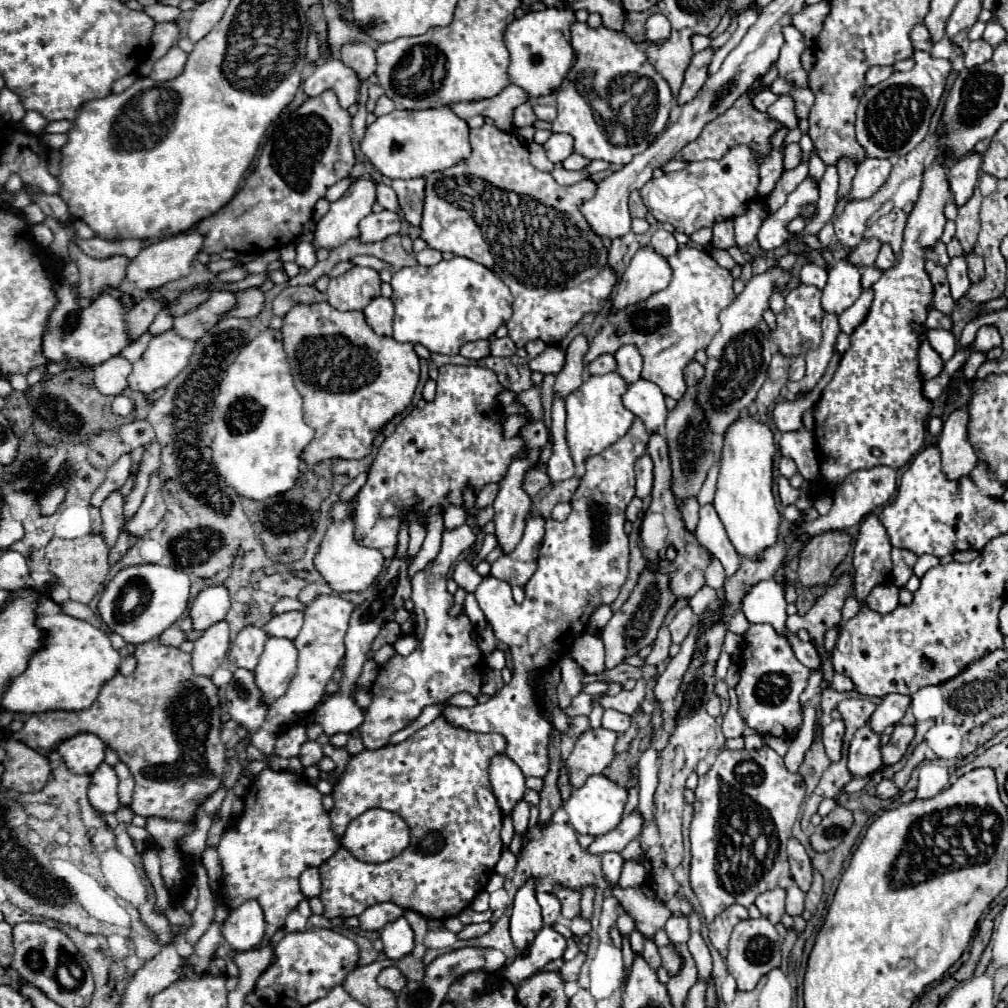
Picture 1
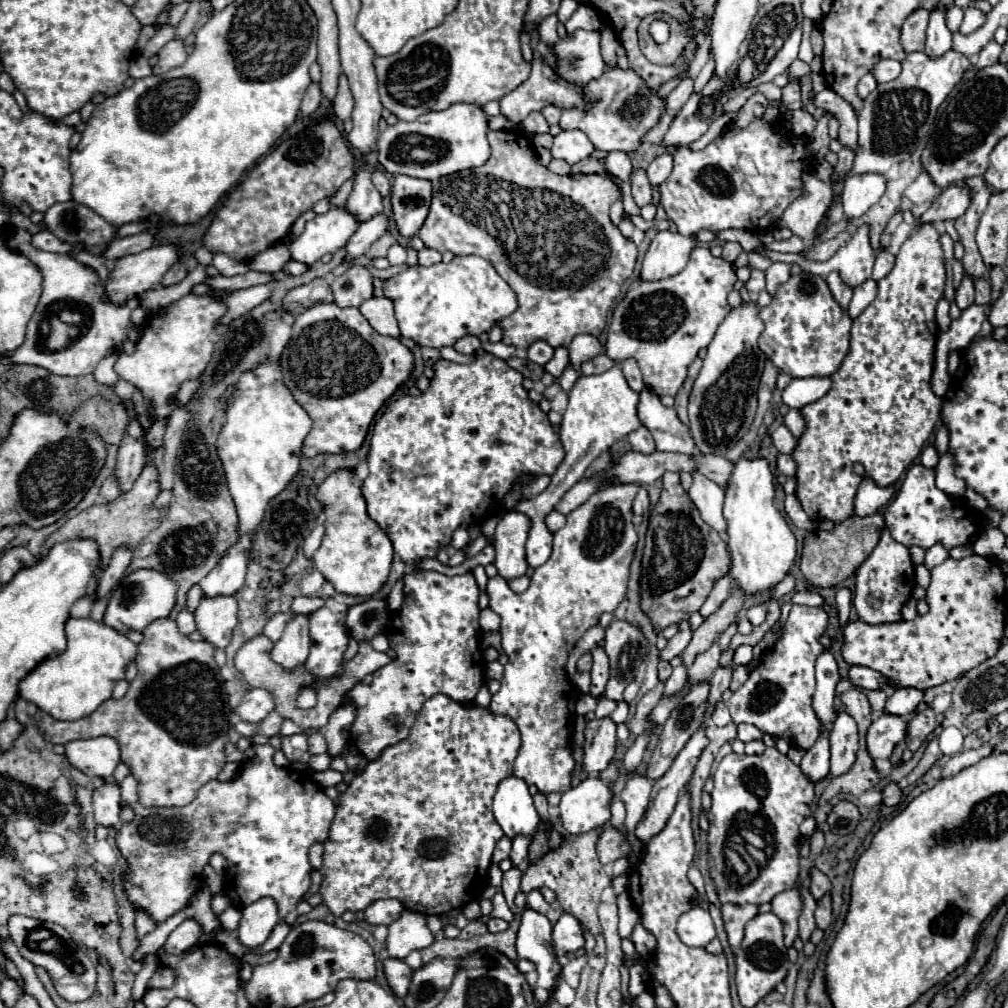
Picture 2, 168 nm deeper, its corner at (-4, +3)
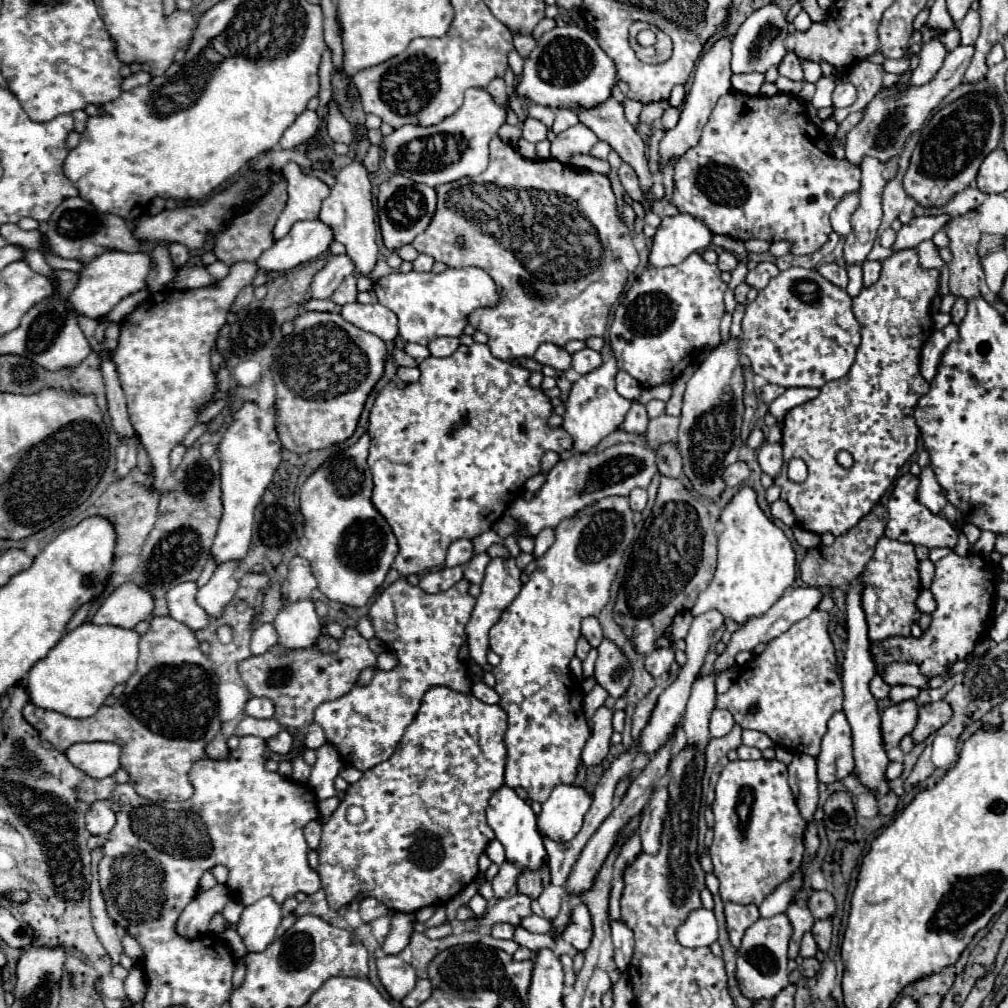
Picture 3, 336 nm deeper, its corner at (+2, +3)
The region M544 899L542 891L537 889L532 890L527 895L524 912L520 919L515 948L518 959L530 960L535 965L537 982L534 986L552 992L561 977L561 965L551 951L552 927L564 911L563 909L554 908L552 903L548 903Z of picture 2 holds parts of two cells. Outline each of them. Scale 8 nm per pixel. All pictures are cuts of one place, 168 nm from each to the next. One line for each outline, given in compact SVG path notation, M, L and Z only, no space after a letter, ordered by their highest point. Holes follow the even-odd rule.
M532 890L530 894L527 895L525 907L528 907L533 910L537 910L541 914L544 914L551 924L554 925L562 916L564 912L563 909L557 909L552 906L552 903L548 903L544 900L544 896L541 890Z
M524 908L515 944L518 959L533 962L537 975L534 986L552 992L561 977L561 965L551 951L550 920L537 910Z

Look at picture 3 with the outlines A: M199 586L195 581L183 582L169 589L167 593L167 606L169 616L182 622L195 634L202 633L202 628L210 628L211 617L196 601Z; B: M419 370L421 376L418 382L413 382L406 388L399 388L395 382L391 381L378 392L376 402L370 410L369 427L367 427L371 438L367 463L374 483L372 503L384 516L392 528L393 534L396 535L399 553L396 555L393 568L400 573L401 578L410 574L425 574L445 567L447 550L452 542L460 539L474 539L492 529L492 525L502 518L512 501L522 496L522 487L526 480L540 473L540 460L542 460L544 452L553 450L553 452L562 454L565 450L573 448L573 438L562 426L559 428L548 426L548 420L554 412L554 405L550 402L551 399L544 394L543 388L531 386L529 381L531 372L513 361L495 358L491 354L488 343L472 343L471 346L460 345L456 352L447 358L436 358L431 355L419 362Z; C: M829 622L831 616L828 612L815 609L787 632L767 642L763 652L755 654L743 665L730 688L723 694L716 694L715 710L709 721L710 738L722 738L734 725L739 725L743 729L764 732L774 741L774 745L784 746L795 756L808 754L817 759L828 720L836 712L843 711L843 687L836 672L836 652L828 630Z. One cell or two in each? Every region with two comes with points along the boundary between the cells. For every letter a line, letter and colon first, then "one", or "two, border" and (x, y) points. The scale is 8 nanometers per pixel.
A: one
B: one
C: two, border (715, 709), (725, 709), (733, 717), (735, 724)

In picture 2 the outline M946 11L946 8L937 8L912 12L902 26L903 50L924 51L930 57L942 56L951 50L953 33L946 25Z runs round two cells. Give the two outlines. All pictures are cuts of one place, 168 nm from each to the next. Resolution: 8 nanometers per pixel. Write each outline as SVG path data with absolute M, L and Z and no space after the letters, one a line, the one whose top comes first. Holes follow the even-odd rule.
M946 8L929 11L924 52L930 57L942 56L952 49L953 33L946 25L946 11Z
M915 10L903 22L901 41L903 50L909 52L924 51L926 42L926 29L929 22L929 11Z

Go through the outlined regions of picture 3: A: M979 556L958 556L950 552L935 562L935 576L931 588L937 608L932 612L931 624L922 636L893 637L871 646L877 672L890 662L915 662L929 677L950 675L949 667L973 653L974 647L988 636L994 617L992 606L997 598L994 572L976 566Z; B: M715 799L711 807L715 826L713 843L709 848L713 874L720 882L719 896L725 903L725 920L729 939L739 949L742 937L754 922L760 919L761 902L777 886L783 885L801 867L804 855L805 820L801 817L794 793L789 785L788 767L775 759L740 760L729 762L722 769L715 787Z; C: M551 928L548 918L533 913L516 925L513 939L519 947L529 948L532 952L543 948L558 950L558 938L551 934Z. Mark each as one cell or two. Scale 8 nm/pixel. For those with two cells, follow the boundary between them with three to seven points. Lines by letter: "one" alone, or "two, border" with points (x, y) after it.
A: one
B: two, border (725, 903), (731, 901), (740, 904), (753, 903), (759, 906)
C: two, border (518, 925), (533, 932), (550, 933)

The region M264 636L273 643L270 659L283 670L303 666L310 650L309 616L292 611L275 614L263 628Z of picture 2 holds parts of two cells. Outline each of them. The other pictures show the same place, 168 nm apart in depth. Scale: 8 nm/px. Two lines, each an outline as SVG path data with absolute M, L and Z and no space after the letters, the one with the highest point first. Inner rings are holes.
M292 611L286 614L275 614L268 620L268 623L264 625L264 636L267 636L272 643L278 642L282 635L284 635L286 625L290 622L290 619L294 618L294 616L295 614L293 614Z
M295 614L286 625L284 635L273 643L270 659L283 670L294 671L306 663L310 645L309 616Z

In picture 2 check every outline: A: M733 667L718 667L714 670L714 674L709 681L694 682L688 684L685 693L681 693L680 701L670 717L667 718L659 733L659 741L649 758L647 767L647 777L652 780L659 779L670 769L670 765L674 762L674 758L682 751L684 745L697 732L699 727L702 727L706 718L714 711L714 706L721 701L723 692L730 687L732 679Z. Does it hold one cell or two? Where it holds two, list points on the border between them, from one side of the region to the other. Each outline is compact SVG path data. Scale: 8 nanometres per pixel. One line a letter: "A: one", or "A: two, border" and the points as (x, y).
A: two, border (709, 680), (709, 694), (706, 699), (704, 713), (706, 717)

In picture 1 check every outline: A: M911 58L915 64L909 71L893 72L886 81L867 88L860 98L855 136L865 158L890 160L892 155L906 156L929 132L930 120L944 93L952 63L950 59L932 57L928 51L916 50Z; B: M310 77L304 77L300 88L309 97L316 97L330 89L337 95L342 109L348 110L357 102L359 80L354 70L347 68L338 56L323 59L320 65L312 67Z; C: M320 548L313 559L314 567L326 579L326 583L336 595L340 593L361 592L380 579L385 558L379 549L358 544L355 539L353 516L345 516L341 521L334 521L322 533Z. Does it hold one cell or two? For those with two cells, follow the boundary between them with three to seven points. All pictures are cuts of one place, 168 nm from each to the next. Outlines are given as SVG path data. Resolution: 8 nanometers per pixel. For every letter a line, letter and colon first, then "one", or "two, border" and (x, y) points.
A: one
B: one
C: one

